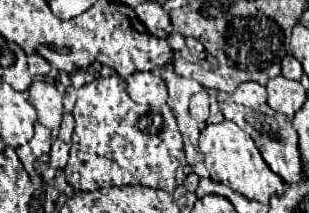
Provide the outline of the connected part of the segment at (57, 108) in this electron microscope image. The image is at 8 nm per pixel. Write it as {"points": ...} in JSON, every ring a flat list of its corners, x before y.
{"points":[[35,80,27,90,27,94,29,94,29,102,37,110,37,122,49,130,59,128,61,116,63,116,63,104,57,88,49,82]]}

